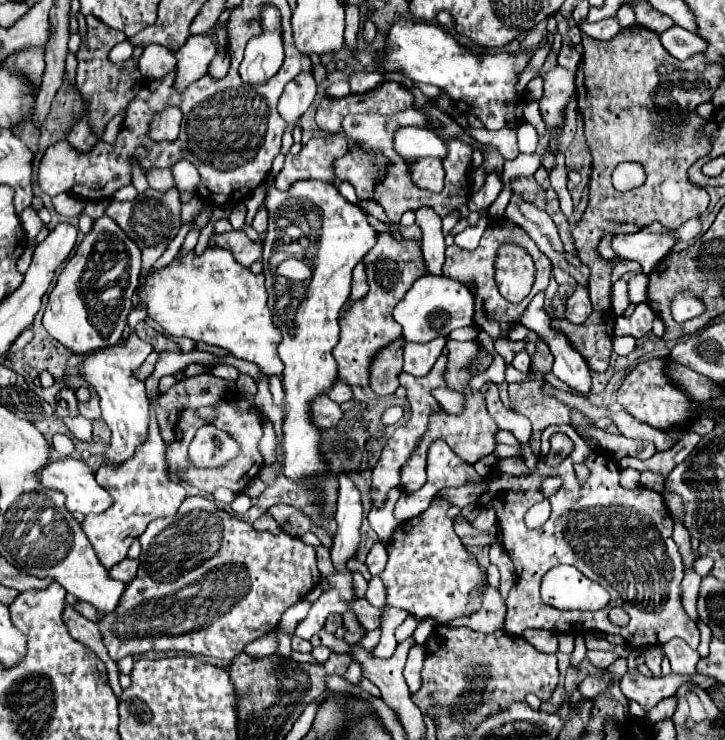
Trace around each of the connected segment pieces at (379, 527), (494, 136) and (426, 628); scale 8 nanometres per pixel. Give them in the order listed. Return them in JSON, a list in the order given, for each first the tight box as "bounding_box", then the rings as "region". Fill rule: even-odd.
[{"bounding_box":[367,488,401,542],"region":[[[397,488],[389,490],[383,506],[379,506],[379,508],[373,506],[371,512],[369,512],[369,516],[367,516],[371,528],[377,532],[377,536],[379,536],[383,542],[387,542],[387,540],[391,538],[391,534],[393,534],[393,530],[395,530],[395,526],[397,526],[395,516],[393,516],[393,508],[395,508],[395,498],[399,498],[399,494],[401,494],[401,492],[399,492]]]},{"bounding_box":[467,128,519,160],"region":[[[469,128],[467,134],[469,134],[471,138],[475,138],[477,142],[487,144],[487,146],[493,146],[495,150],[499,150],[499,154],[501,154],[505,160],[515,160],[515,158],[519,156],[517,132],[515,132],[515,130],[503,128],[503,130],[497,130],[497,132],[489,132],[489,130],[485,130],[485,128]]]},{"bounding_box":[413,618,439,646],"region":[[[427,618],[427,620],[423,620],[423,622],[417,626],[415,634],[413,634],[413,640],[415,640],[415,644],[419,644],[419,646],[425,646],[425,642],[427,642],[429,634],[435,630],[435,626],[439,626],[439,622],[435,622],[433,618]]]}]

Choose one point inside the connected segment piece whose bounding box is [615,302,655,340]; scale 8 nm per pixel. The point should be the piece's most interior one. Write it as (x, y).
(638, 325)

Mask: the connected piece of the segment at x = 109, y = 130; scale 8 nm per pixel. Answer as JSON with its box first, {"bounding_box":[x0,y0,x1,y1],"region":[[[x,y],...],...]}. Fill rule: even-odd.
{"bounding_box":[103,112,125,144],"region":[[[121,112],[119,116],[115,116],[115,118],[107,124],[107,128],[105,128],[105,132],[103,132],[103,140],[105,140],[105,142],[109,142],[109,144],[115,142],[115,138],[117,138],[117,134],[119,134],[119,130],[121,130],[123,118],[125,118],[125,112]]]}

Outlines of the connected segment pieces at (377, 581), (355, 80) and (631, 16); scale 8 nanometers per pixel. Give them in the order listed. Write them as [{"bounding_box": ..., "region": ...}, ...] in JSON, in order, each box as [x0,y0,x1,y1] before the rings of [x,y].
[{"bounding_box":[365,578,385,608],"region":[[[373,578],[367,586],[367,592],[365,592],[365,598],[369,604],[377,606],[377,608],[383,608],[385,606],[385,588],[383,588],[383,582],[381,578]]]},{"bounding_box":[349,71,384,94],"region":[[[380,71],[351,73],[349,82],[351,93],[362,94],[382,84],[384,76]]]},{"bounding_box":[617,6,637,28],"region":[[[623,6],[619,12],[617,12],[617,20],[621,22],[623,28],[635,28],[637,22],[635,22],[635,12],[631,10],[631,6]]]}]

